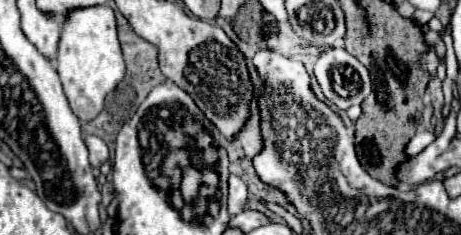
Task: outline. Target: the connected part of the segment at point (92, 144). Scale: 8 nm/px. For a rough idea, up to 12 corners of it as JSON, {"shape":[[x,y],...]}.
{"shape":[[86,136],[90,164],[108,160],[108,146],[98,136]]}

